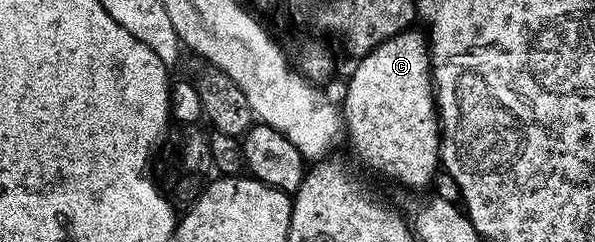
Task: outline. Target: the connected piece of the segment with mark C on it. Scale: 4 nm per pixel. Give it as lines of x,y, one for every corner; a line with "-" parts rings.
415,32
398,33
358,58
359,66
352,71
347,94
341,100
341,112
352,151
368,161
373,172
399,185
423,189
434,182
441,169
441,130
431,80
429,41

